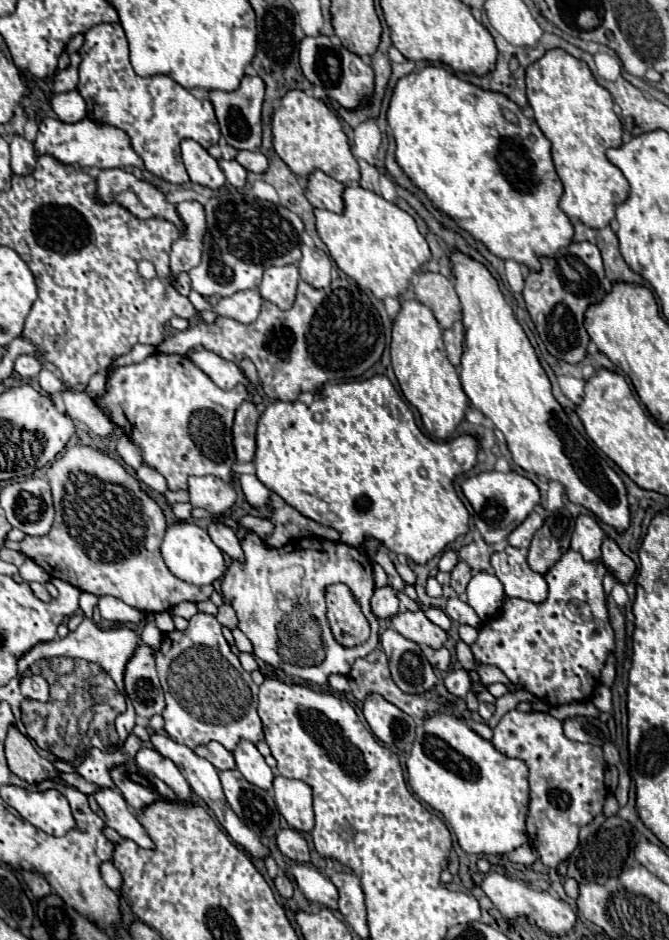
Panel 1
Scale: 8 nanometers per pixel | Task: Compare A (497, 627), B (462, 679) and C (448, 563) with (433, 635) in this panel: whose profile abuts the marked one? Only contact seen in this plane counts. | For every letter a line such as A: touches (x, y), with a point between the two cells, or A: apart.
A: apart
B: apart
C: apart

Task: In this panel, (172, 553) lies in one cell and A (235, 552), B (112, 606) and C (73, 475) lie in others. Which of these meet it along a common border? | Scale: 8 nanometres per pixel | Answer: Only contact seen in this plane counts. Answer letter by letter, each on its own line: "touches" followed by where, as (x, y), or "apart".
A: touches (213, 542)
B: apart
C: touches (172, 572)

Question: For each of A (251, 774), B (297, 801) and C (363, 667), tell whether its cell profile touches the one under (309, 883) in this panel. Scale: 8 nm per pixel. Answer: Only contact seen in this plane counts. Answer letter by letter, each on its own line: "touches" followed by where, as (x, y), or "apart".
A: apart
B: apart
C: apart

